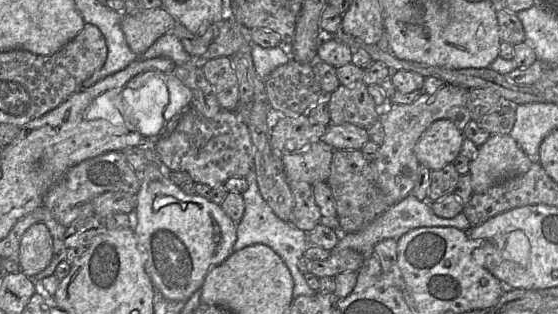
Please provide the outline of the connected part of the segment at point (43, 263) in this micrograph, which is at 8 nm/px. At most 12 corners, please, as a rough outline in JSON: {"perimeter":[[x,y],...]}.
{"perimeter":[[43,223],[22,236],[18,262],[27,277],[53,257],[52,235]]}

